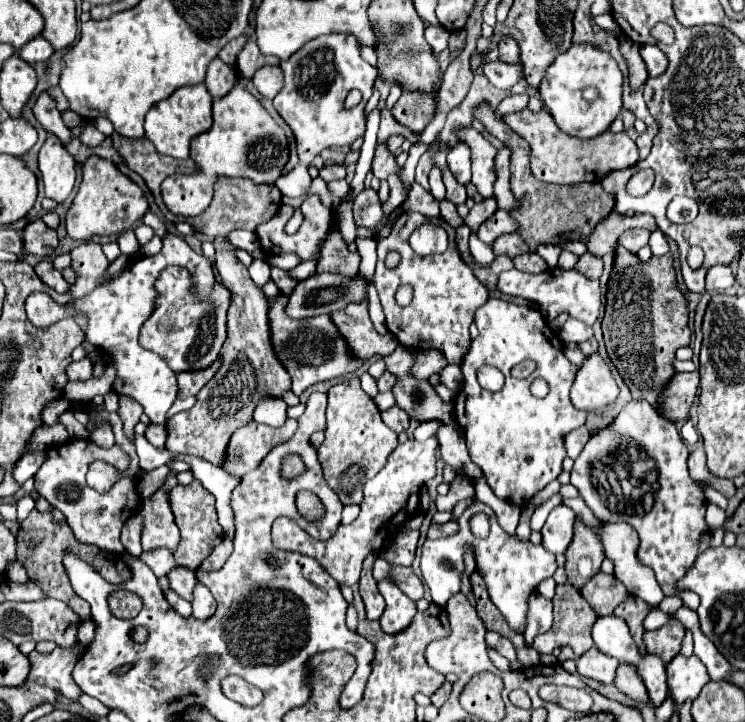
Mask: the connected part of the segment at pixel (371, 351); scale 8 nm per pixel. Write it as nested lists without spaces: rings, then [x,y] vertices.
[[[365,302],[349,304],[347,308],[333,312],[331,318],[335,320],[335,326],[341,330],[353,356],[357,358],[373,358],[375,354],[387,356],[399,344],[393,334],[383,336],[373,328]]]

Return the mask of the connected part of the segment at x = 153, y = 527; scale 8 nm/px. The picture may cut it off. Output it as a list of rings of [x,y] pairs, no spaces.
[[[155,492],[155,500],[143,500],[141,514],[145,518],[143,550],[151,552],[157,548],[167,548],[175,552],[181,538],[167,504],[167,492]]]

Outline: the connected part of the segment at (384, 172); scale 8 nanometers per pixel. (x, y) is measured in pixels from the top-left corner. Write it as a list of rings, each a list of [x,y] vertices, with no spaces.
[[[381,144],[381,146],[377,146],[377,150],[375,150],[375,158],[373,158],[371,170],[373,170],[373,176],[375,176],[375,178],[387,180],[389,174],[397,174],[397,176],[399,176],[403,168],[397,166],[395,154],[391,154],[385,144]]]

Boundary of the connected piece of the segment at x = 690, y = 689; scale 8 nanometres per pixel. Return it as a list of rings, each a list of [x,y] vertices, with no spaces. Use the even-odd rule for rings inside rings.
[[[681,654],[667,664],[669,694],[677,704],[683,704],[685,700],[695,700],[707,682],[707,670],[703,662],[697,660],[697,656],[685,658]]]

